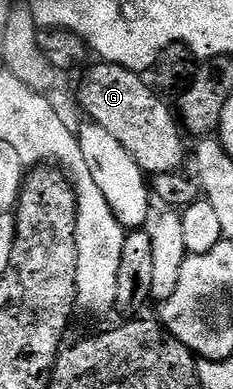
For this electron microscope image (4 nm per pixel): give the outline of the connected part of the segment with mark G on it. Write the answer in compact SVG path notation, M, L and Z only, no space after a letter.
M94 64L83 73L85 76L81 78L80 89L76 92L81 110L88 115L85 117L91 123L102 126L102 130L110 133L117 142L122 142L122 146L126 146L126 154L138 162L145 174L175 173L183 169L185 137L173 109L171 112L160 101L161 93L151 83L148 85L141 73L131 72L117 64Z

